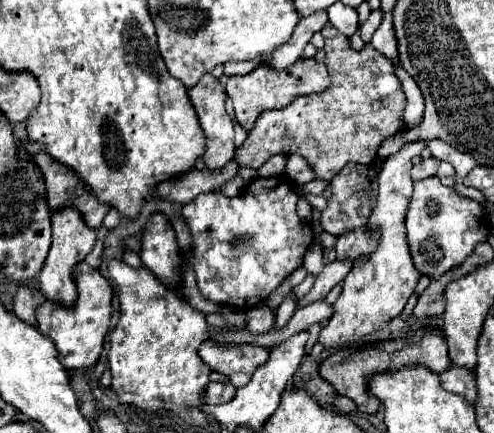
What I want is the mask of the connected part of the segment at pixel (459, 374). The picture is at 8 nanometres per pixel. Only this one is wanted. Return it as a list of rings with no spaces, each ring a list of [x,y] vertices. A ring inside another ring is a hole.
[[[453,365],[449,371],[439,373],[439,379],[441,379],[443,389],[447,389],[451,393],[457,393],[457,395],[463,395],[469,403],[475,403],[477,401],[475,377],[473,377],[471,371]]]

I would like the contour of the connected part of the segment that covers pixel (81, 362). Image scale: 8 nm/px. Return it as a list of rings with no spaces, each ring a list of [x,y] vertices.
[[[85,261],[77,265],[75,269],[75,281],[79,299],[75,307],[63,309],[61,305],[55,305],[53,301],[45,301],[37,309],[37,329],[51,337],[59,351],[59,361],[65,365],[65,369],[91,369],[103,351],[105,335],[111,325],[111,299],[113,299],[113,287],[111,283],[91,265]]]

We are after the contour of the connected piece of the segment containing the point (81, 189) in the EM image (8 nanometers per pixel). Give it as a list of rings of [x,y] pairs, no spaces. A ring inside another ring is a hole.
[[[39,151],[31,159],[41,169],[45,179],[49,209],[59,211],[65,207],[75,207],[87,227],[99,229],[109,205],[99,205],[99,201],[91,197],[91,191],[79,181],[79,177],[75,177],[75,173],[71,173],[71,169],[65,165],[59,165],[49,153]]]

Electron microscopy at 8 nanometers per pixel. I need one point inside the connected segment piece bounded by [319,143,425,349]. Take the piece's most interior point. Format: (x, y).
(376, 290)

